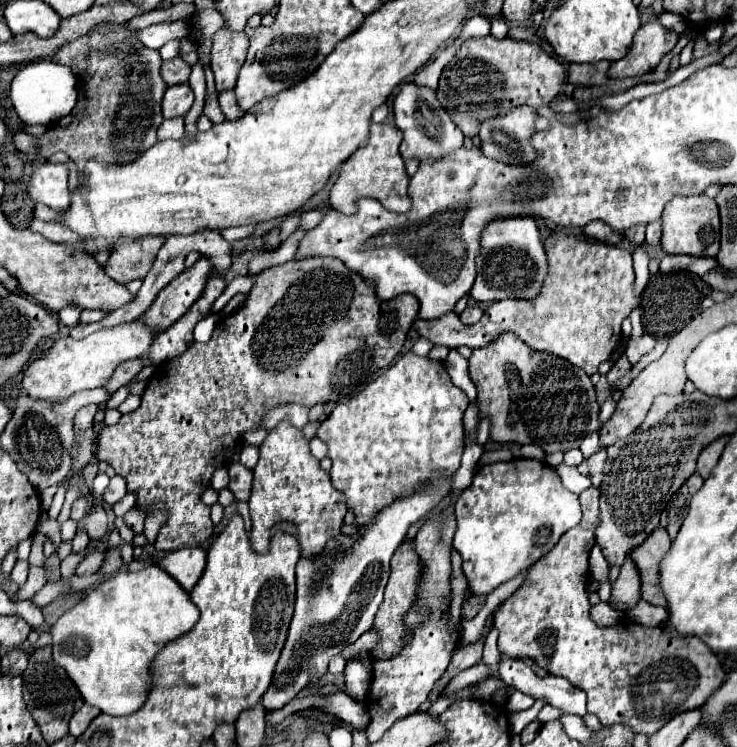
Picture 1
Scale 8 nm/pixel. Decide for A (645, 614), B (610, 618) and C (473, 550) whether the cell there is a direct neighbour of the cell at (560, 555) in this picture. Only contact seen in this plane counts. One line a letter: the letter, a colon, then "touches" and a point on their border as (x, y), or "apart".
A: touches (643, 624)
B: touches (598, 623)
C: touches (563, 534)

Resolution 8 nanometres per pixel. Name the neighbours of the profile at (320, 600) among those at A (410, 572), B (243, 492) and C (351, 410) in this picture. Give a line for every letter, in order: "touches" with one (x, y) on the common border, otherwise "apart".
A: touches (386, 583)
B: apart
C: touches (403, 498)

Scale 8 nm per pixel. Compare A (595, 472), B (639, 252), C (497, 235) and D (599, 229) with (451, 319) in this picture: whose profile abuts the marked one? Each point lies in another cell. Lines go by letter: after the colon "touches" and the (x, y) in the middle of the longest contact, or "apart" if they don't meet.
A: apart
B: touches (635, 275)
C: touches (542, 281)
D: touches (587, 236)

